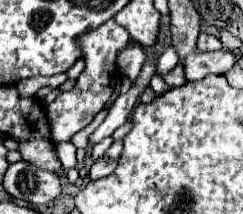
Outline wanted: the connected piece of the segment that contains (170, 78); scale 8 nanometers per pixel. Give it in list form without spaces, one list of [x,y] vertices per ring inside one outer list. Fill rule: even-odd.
[[[179,62],[172,72],[166,74],[166,76],[163,76],[163,79],[170,88],[183,85],[186,82],[186,79],[184,76],[184,68],[182,68],[182,64]]]

